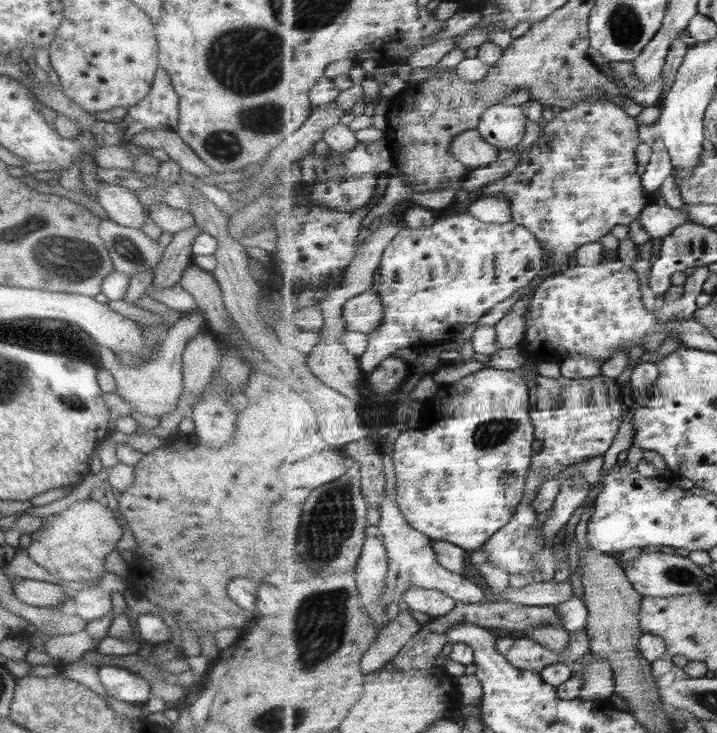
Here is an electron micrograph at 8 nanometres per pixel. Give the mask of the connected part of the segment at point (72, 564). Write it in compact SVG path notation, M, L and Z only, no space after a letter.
M87 497L85 500L76 501L57 514L43 517L41 528L30 534L31 542L26 548L28 557L56 579L61 578L69 582L71 580L73 582L96 581L106 572L103 567L105 557L109 552L115 550L117 541L123 536L123 528L115 521L113 513L106 507L104 501Z

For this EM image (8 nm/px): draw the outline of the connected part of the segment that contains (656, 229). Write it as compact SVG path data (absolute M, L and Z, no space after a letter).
M651 202L640 216L640 224L651 240L662 240L671 234L681 223L692 221L687 209L673 210L671 206L661 206Z

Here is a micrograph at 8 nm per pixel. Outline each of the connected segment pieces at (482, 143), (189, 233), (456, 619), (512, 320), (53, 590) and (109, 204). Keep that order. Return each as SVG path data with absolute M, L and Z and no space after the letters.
M477 129L457 136L451 146L451 152L459 162L467 166L469 173L485 168L499 158L499 150L486 142Z
M197 224L179 229L172 234L172 239L163 247L159 264L153 272L153 284L156 289L171 286L179 281L183 270L193 262L192 242L200 232Z
M492 600L477 604L456 601L456 605L449 614L432 618L429 622L423 624L422 629L435 632L435 634L446 634L447 630L455 624L475 624L475 626L485 628L491 632L496 629L527 632L529 629L535 629L535 627L559 627L561 626L561 620L559 620L559 614L557 614L554 606L529 606L514 603L511 600Z
M545 276L528 294L516 301L509 312L495 325L497 333L496 341L499 349L505 350L505 348L513 348L513 346L521 344L526 327L526 314L528 313L530 298L534 297L532 296L534 290L538 289L543 284L543 281L547 280L547 277Z
M22 579L13 584L13 594L25 604L47 607L62 604L66 589L56 583Z
M119 181L114 184L97 183L96 189L99 206L109 215L109 220L137 229L149 218L137 198Z

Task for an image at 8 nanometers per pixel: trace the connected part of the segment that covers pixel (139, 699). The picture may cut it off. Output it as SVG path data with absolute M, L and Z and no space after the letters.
M115 665L98 667L99 682L108 696L128 703L145 704L149 697L149 685L141 677Z

